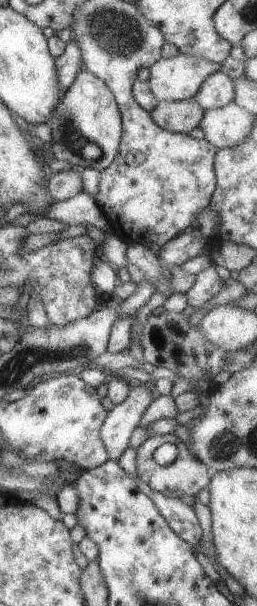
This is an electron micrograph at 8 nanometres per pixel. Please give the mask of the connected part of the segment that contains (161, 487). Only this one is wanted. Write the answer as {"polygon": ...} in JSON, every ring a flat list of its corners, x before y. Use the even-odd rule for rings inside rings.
{"polygon":[[175,434,148,437,136,451,138,475,156,492,173,498,181,498,182,495,193,495,195,497,199,491,205,489,210,484,212,477,208,467,201,460,197,459],[163,443,174,443,178,449,176,459,170,465,161,466,153,458,153,452,157,447,161,447]]}

